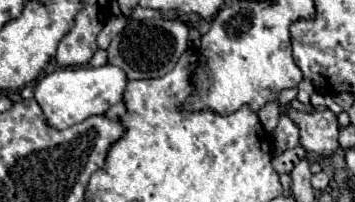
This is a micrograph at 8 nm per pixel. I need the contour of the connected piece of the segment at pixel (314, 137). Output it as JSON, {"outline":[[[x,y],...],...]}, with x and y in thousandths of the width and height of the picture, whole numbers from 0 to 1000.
{"outline":[[[808,525],[803,554],[842,634],[842,693],[865,752],[910,772],[910,782],[932,782],[955,743],[949,574],[932,545],[842,554]]]}

